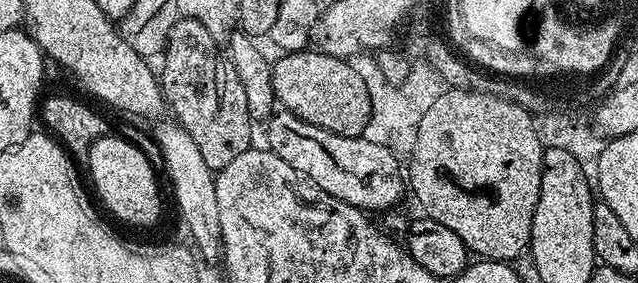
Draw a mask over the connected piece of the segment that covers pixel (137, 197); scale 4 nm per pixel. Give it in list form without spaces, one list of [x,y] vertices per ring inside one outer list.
[[[108,133],[92,145],[88,166],[90,179],[94,182],[93,194],[102,198],[101,206],[106,206],[120,222],[131,223],[134,227],[150,227],[161,217],[162,195],[158,192],[154,167],[136,144]]]

